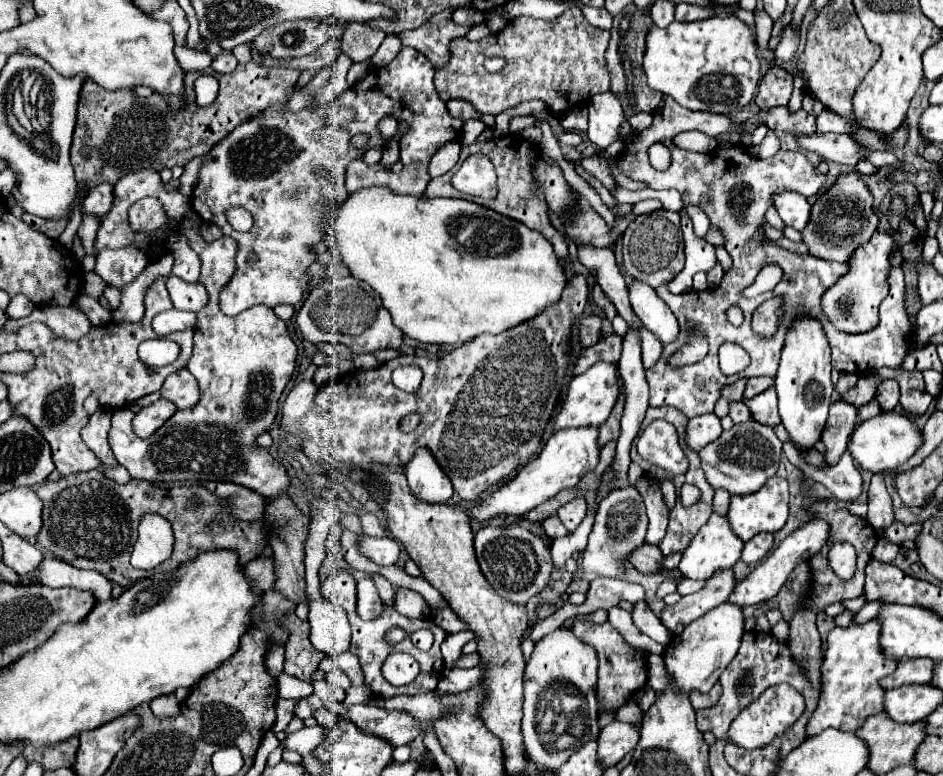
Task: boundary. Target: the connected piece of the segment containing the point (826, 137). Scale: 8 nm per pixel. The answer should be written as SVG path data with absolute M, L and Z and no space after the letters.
M795 134L795 140L803 150L815 152L831 162L855 166L859 160L863 160L859 144L847 134Z

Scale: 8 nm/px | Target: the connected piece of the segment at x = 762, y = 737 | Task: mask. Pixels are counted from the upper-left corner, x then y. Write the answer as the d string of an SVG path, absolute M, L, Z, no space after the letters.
M787 684L771 686L733 720L729 738L747 750L757 749L771 744L771 740L775 740L775 736L781 736L785 728L791 728L791 724L795 724L795 720L799 720L801 714L803 714L803 696L795 688Z

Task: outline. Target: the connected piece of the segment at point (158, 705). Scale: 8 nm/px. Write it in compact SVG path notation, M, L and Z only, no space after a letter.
M175 694L171 696L161 696L161 698L155 698L153 702L149 702L151 710L155 716L173 716L177 710L179 710L179 702L175 698Z

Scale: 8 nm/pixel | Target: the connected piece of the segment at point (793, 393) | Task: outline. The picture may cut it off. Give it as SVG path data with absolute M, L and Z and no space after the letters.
M805 316L793 324L781 352L779 370L775 376L775 388L779 396L779 414L783 426L791 442L795 442L795 446L799 448L799 456L805 460L807 452L813 450L813 446L821 440L833 394L831 352L823 328L817 320Z

